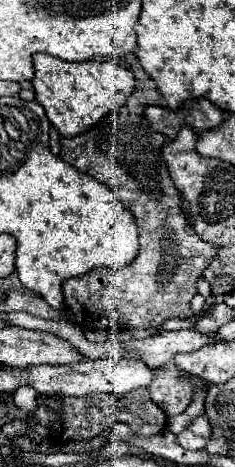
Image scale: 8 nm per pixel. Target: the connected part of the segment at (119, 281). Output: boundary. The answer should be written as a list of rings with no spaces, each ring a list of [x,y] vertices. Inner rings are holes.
[[[107,114],[95,128],[91,128],[85,134],[79,134],[75,138],[61,138],[61,160],[71,164],[73,168],[93,176],[101,184],[105,184],[131,214],[135,216],[139,224],[139,254],[133,264],[123,268],[121,272],[113,272],[109,268],[97,268],[93,272],[87,272],[81,278],[67,280],[63,284],[63,296],[65,296],[65,314],[69,320],[83,330],[95,330],[95,328],[107,328],[115,324],[117,328],[137,328],[147,330],[155,328],[161,330],[163,322],[169,318],[189,318],[193,316],[191,300],[197,294],[197,278],[203,274],[207,264],[217,256],[217,248],[211,244],[205,244],[193,228],[187,224],[181,208],[179,208],[179,192],[175,190],[167,164],[163,160],[161,148],[165,144],[165,136],[155,132],[151,124],[145,120],[145,116],[127,116],[127,114]]]

